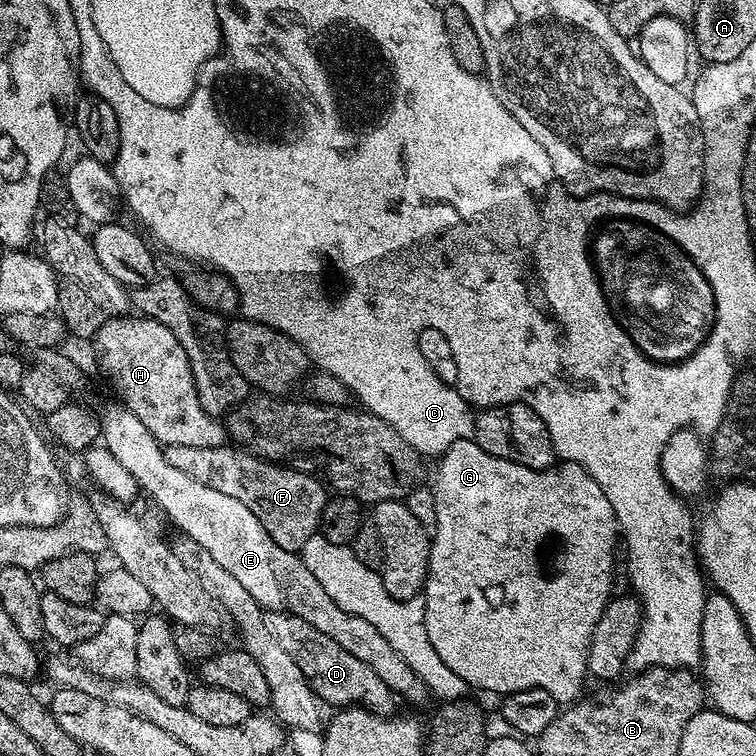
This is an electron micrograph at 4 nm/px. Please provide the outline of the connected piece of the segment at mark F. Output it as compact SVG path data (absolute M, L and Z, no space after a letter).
M169 444L163 451L167 462L175 469L182 470L206 487L212 487L242 502L282 550L299 553L304 543L311 536L317 535L326 491L325 485L320 485L314 477L296 468L283 468L283 463L253 456L239 446L211 448Z

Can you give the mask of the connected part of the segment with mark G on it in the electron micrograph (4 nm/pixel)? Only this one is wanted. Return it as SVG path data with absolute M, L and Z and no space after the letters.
M473 439L454 442L439 457L438 463L440 469L436 472L434 483L438 522L436 531L430 536L432 549L422 593L426 606L426 634L430 634L430 643L434 645L434 650L438 650L442 662L454 670L457 681L465 680L476 688L499 694L545 688L554 694L557 704L567 706L573 703L583 693L580 691L588 676L588 647L592 645L594 626L610 599L608 591L612 588L612 555L616 552L616 544L618 548L616 515L606 494L602 494L602 486L598 486L586 469L577 464L557 462L550 468L534 470L506 462L506 458L494 458L494 454L486 454L486 450L482 450L482 446L478 446Z

